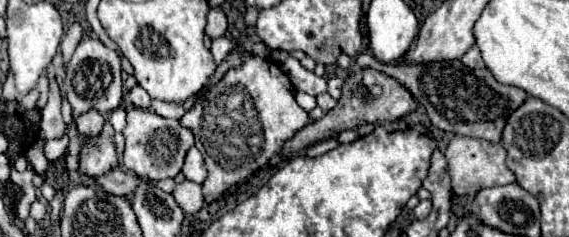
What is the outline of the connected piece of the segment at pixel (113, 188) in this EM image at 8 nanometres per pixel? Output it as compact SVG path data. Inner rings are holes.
M115 169L115 171L107 171L103 175L97 175L93 177L95 183L105 189L107 193L111 195L121 195L121 197L127 197L129 193L133 193L133 189L137 187L137 177L131 175L131 173L123 173L121 169Z

